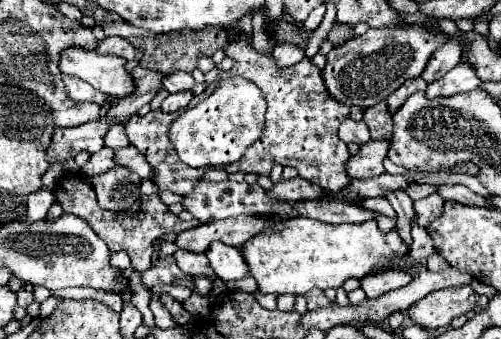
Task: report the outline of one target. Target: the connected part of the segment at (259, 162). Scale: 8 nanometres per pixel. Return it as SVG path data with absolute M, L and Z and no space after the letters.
M242 35L238 43L226 47L226 55L232 57L236 63L230 71L222 75L240 75L252 81L266 97L268 109L266 109L266 129L262 131L260 139L246 149L244 157L240 159L240 171L268 175L274 163L282 167L290 165L298 169L302 179L308 179L320 185L322 189L334 193L346 189L354 181L346 171L350 153L346 143L340 141L336 129L340 121L348 117L350 107L330 97L320 69L308 57L304 57L296 67L280 69L276 67L272 55L254 51L250 45L244 43L244 37L246 35Z

